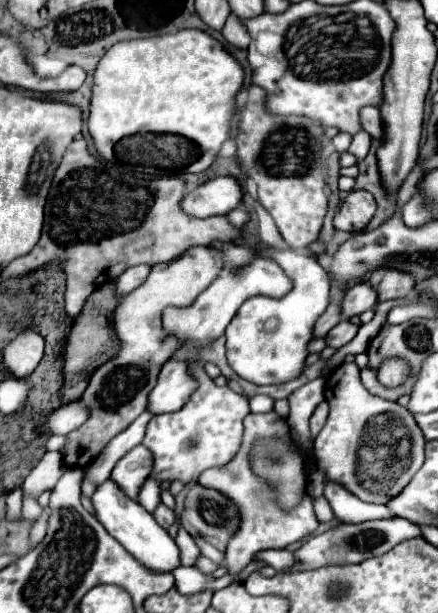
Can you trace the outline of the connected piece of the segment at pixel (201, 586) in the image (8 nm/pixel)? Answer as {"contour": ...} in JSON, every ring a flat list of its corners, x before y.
{"contour":[[252,561,249,566,245,566,241,572,237,574,225,574,223,578,211,578,211,576,203,576,199,574,199,570,195,566,187,568,187,566,177,566,173,570,175,576,175,586,179,592,183,594,195,594,201,590,221,590,233,582,243,582,251,572,266,566,262,562]]}

